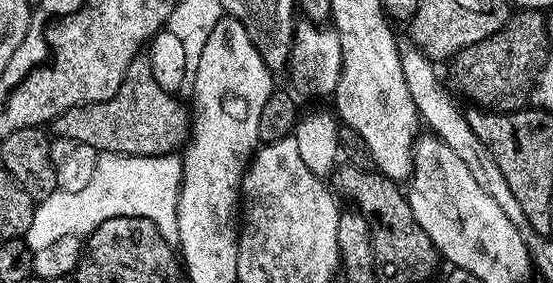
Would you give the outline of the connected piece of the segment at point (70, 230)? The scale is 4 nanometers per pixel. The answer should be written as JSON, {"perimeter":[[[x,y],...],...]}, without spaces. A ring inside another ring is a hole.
{"perimeter":[[[103,152],[96,162],[96,171],[92,174],[88,186],[84,190],[75,192],[55,192],[53,196],[37,201],[32,214],[32,226],[28,226],[25,234],[26,244],[32,251],[44,250],[51,242],[60,238],[77,236],[89,237],[108,218],[120,218],[121,216],[135,216],[136,218],[148,218],[160,230],[161,236],[169,244],[177,245],[179,240],[179,222],[176,218],[176,206],[178,205],[178,191],[182,185],[182,161],[177,155],[164,156],[125,156],[115,152]]]}

